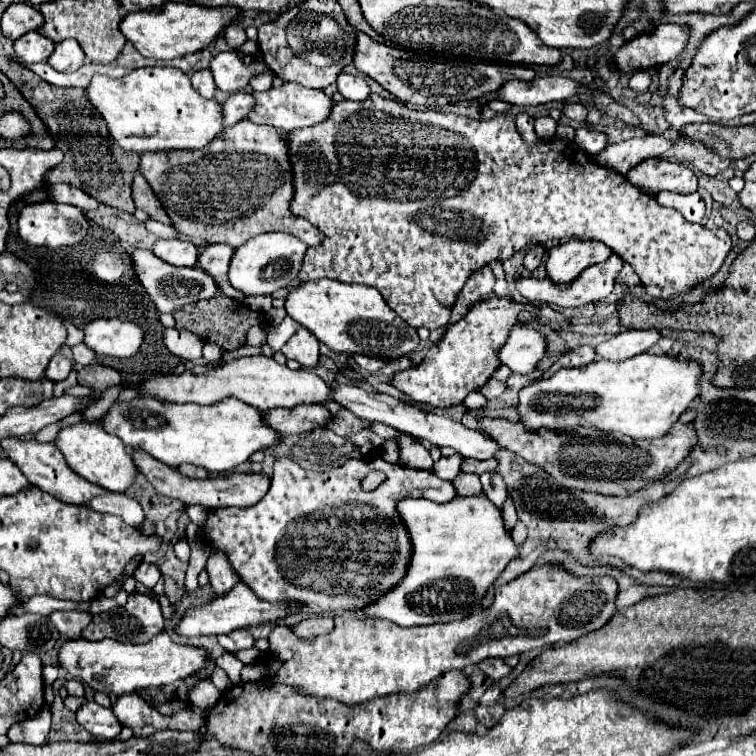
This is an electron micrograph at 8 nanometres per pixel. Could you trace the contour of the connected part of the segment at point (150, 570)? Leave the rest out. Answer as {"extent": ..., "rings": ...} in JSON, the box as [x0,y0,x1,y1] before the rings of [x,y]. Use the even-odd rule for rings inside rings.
{"extent":[135,562,161,590],"rings":[[[141,562],[135,570],[135,578],[147,588],[147,590],[153,590],[153,586],[157,584],[157,580],[161,578],[161,570],[157,564],[147,564],[147,562]]]}

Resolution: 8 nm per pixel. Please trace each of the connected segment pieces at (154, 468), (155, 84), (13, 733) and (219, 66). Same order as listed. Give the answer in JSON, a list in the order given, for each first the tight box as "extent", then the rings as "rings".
[{"extent":[131,448,269,508],"rings":[[[133,448],[131,458],[135,460],[137,470],[153,484],[153,488],[169,498],[177,498],[183,504],[191,506],[191,504],[201,504],[201,506],[209,506],[209,508],[227,508],[227,506],[255,506],[269,490],[269,476],[259,472],[259,474],[223,474],[223,476],[211,476],[205,480],[191,480],[181,476],[175,468],[167,468],[167,464],[159,464],[159,460],[151,460],[151,456],[147,456],[145,452],[139,452],[137,448]]]},{"extent":[85,66,223,154],"rings":[[[171,66],[137,68],[119,80],[95,76],[85,92],[105,118],[117,144],[137,154],[157,150],[199,150],[223,132],[223,106],[213,98],[201,98],[191,86],[189,76]]]},{"extent":[7,708,51,746],"rings":[[[43,708],[35,718],[19,722],[19,724],[13,724],[11,730],[7,732],[7,738],[13,744],[23,742],[23,744],[39,746],[39,744],[47,742],[49,730],[51,730],[51,710]]]},{"extent":[211,52,269,94],"rings":[[[221,52],[211,60],[211,72],[217,88],[225,94],[231,94],[247,88],[255,76],[269,72],[269,68],[263,62],[245,64],[235,52]]]}]

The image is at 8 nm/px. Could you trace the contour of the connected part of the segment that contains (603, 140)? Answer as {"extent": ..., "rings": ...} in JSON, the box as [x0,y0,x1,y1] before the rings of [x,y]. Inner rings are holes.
{"extent":[575,126,611,154],"rings":[[[579,126],[575,128],[575,142],[589,154],[599,154],[603,152],[611,142],[607,138],[607,134],[595,130],[595,128],[587,128],[587,126]]]}

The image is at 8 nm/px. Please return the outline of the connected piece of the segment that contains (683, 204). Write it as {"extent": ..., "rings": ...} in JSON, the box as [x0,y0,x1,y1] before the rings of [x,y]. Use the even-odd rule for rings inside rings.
{"extent":[657,192,705,222],"rings":[[[659,192],[657,200],[663,206],[679,210],[687,222],[701,222],[705,216],[705,202],[697,192],[687,194],[687,196],[685,194],[673,194],[673,192]]]}

